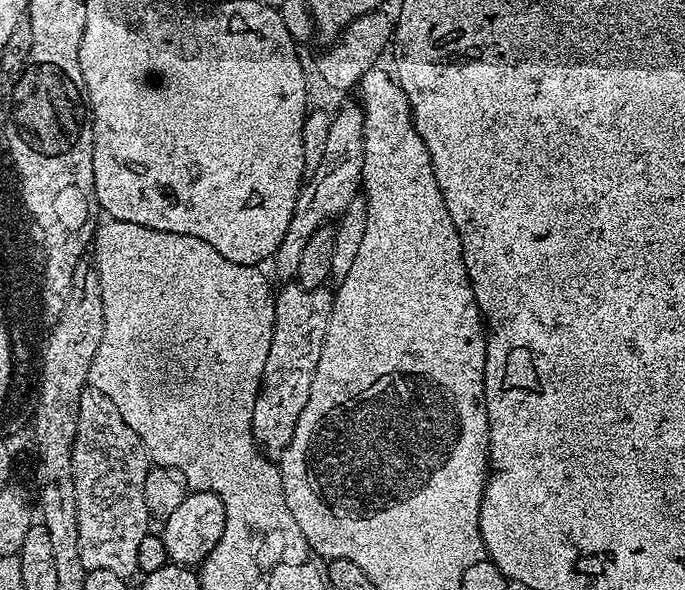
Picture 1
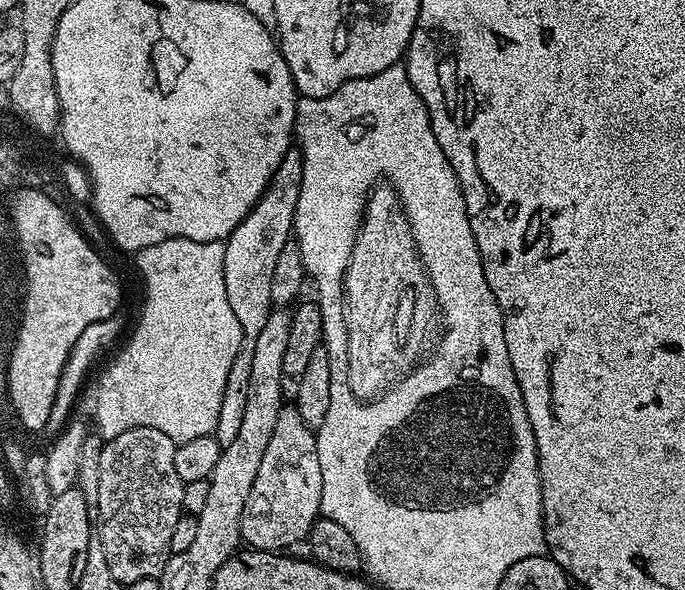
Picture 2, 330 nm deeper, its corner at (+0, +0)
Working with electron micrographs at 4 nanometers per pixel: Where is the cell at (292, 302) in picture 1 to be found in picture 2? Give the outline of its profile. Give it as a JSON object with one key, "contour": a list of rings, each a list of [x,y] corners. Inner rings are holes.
{"contour":[[[294,406],[281,407],[274,434],[262,462],[254,486],[246,498],[240,519],[240,538],[249,549],[257,552],[283,553],[291,544],[307,541],[312,523],[321,515],[322,466],[318,466],[316,433],[298,414]]]}

